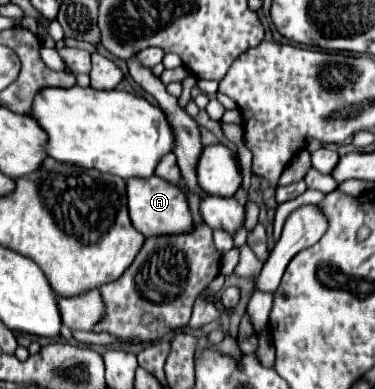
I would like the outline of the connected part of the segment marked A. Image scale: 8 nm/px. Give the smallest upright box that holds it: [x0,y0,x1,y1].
[127,176,193,238]

